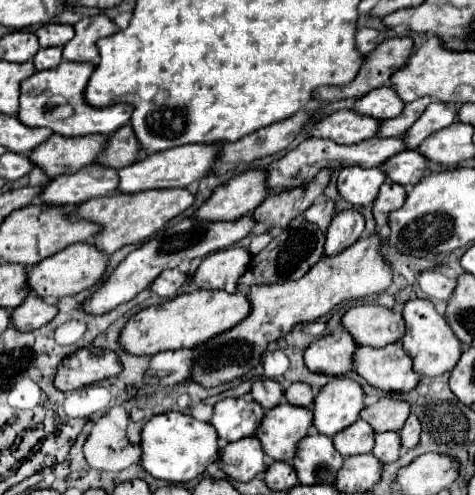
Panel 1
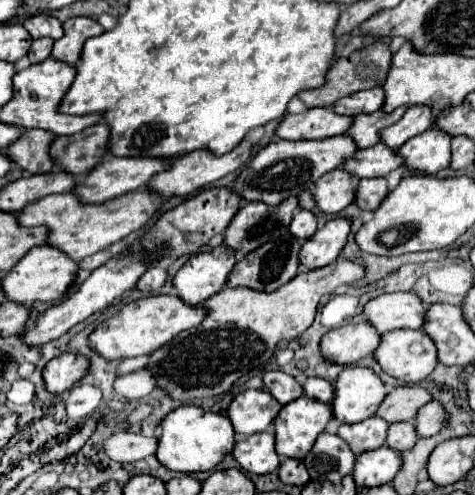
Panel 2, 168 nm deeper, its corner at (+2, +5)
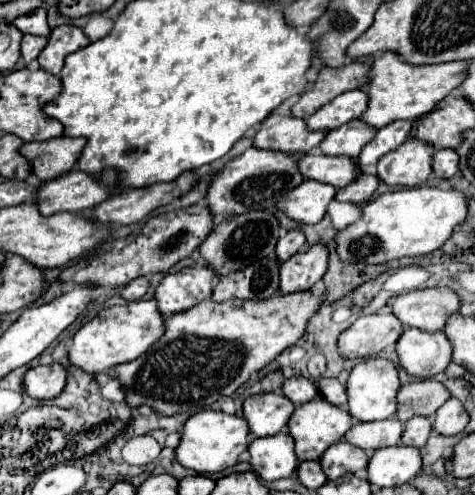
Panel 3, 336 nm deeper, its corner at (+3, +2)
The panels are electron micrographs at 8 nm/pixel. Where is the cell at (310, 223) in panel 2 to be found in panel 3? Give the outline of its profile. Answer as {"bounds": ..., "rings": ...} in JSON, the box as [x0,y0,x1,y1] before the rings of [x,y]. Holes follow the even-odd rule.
{"bounds":[277,228,305,262],"rings":[[[299,228],[289,230],[279,242],[277,242],[277,258],[279,262],[289,260],[293,254],[297,254],[305,246],[305,234]]]}

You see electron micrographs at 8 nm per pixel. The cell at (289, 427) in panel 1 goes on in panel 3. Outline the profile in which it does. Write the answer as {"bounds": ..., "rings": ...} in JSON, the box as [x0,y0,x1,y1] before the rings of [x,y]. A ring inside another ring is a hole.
{"bounds":[287,396,353,462],"rings":[[[319,396],[305,402],[305,404],[301,404],[301,406],[297,406],[295,412],[291,414],[289,422],[287,422],[289,434],[295,440],[295,456],[297,456],[297,460],[303,462],[303,460],[321,458],[321,454],[331,444],[343,440],[343,436],[351,428],[351,424],[353,424],[351,416],[345,410],[341,410],[341,408],[329,404],[329,402],[323,402],[323,398],[319,398]]]}

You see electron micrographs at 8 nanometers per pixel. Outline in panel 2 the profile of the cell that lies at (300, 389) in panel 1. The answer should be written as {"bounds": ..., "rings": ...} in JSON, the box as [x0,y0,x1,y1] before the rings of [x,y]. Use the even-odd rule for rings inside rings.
{"bounds":[304,377,332,403],"rings":[[[308,377],[304,383],[304,393],[312,399],[318,399],[322,403],[330,403],[332,401],[332,383],[320,377]]]}

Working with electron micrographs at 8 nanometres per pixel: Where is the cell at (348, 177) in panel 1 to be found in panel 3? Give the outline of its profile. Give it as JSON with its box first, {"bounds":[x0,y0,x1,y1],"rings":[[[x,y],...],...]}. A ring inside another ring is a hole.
{"bounds":[277,180,337,224],"rings":[[[305,180],[301,186],[291,190],[291,194],[287,194],[287,198],[283,198],[277,208],[301,224],[317,224],[325,216],[335,194],[337,190],[331,184]]]}

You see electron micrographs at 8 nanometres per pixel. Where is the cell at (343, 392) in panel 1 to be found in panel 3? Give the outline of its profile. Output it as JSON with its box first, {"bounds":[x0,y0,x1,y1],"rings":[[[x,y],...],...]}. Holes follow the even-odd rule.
{"bounds":[347,360,399,422],"rings":[[[363,360],[359,362],[347,380],[347,412],[359,422],[373,422],[373,420],[387,420],[397,410],[395,394],[399,390],[399,378],[393,362],[389,360]]]}

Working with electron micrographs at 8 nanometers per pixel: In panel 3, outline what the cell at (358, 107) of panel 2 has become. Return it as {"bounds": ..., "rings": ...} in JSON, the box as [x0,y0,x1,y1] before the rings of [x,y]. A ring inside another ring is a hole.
{"bounds":[309,90,369,130],"rings":[[[351,90],[339,94],[333,102],[321,106],[313,116],[309,116],[309,130],[325,130],[339,128],[349,120],[361,118],[369,106],[369,98],[365,90]]]}

